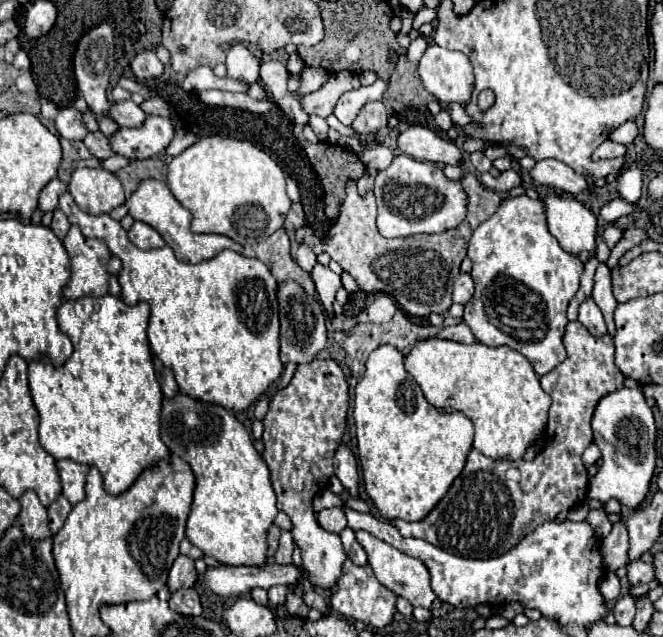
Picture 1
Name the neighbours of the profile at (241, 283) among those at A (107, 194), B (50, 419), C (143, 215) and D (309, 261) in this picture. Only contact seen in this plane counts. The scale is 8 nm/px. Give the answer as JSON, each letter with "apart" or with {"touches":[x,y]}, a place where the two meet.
{"A":{"touches":[81,209]},"B":{"touches":[148,319]},"C":{"touches":[202,260]},"D":"apart"}

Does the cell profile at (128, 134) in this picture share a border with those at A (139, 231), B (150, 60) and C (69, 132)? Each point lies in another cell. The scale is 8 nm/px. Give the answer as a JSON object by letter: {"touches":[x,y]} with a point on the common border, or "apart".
{"A":"apart","B":"apart","C":"apart"}

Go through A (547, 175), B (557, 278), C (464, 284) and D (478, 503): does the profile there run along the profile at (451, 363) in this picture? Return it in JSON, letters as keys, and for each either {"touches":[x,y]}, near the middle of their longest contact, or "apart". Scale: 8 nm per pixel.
{"A":"apart","B":{"touches":[515,350]},"C":"apart","D":{"touches":[549,405]}}

